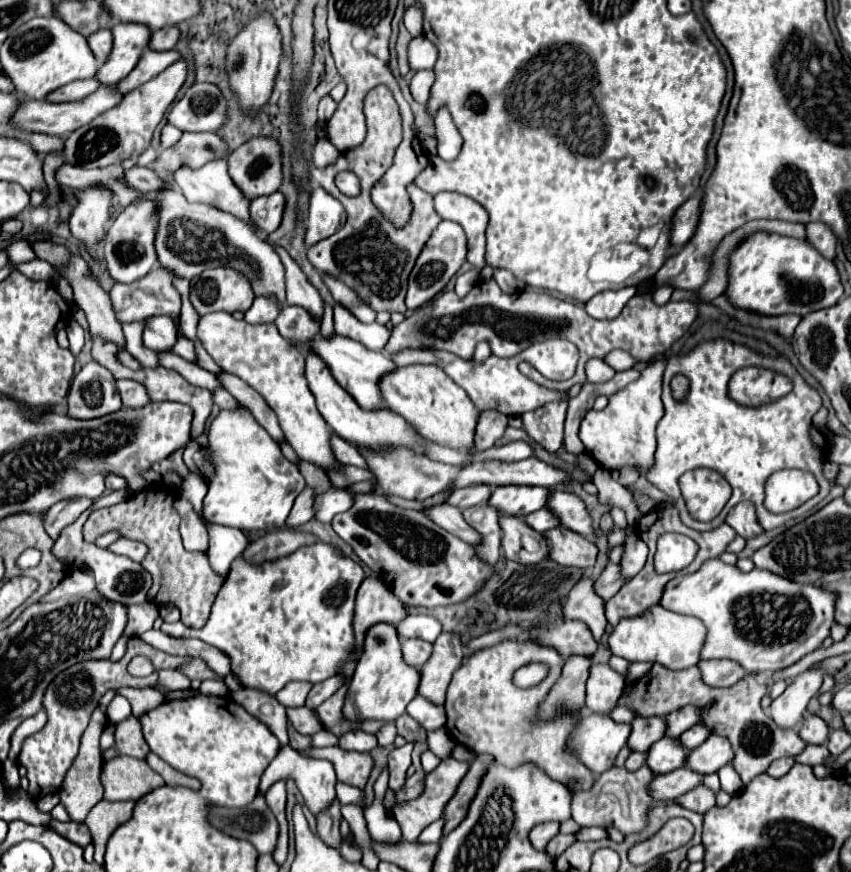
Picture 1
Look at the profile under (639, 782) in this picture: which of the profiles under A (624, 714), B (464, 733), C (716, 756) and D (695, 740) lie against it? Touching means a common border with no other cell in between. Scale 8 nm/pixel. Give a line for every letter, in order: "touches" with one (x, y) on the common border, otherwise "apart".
A: apart
B: touches (587, 790)
C: apart
D: apart

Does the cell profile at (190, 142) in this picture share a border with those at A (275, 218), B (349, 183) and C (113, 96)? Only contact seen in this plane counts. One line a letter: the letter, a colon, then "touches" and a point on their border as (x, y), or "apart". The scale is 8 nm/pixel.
A: apart
B: apart
C: apart

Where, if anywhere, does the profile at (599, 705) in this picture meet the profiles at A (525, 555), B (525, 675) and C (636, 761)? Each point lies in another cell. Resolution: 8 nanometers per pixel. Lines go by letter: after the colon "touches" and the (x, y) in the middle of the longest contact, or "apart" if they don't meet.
A: apart
B: apart
C: apart

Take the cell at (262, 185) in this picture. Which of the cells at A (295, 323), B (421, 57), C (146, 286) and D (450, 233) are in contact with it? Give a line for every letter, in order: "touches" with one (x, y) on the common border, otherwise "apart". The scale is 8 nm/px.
A: apart
B: apart
C: apart
D: apart

